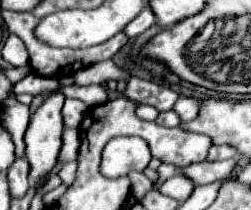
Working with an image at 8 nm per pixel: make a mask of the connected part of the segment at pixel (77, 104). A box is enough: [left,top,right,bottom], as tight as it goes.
[62,98,88,128]

